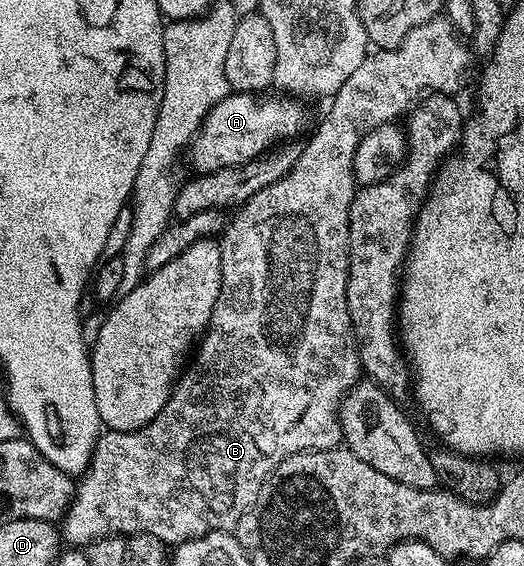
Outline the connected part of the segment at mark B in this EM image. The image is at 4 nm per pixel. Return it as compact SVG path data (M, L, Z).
M435 17L416 25L416 29L409 31L402 44L396 49L391 51L378 49L367 54L360 69L353 70L348 81L344 81L344 85L340 85L340 89L329 100L330 112L319 121L314 136L306 143L306 148L299 155L297 153L290 171L237 208L233 214L235 216L225 224L220 235L218 243L221 249L222 265L220 297L212 309L210 323L197 344L196 354L193 356L194 364L192 364L192 359L189 366L181 372L180 378L174 384L174 390L170 393L170 400L164 405L164 409L160 409L160 413L156 413L156 417L148 425L135 431L106 429L99 434L94 446L94 455L77 480L74 500L71 501L60 523L60 534L71 548L85 549L91 543L109 535L129 537L148 533L152 537L160 537L160 541L164 544L177 545L213 531L233 532L238 526L240 517L256 501L260 489L265 485L271 473L289 455L299 455L302 451L332 451L342 443L342 426L338 420L338 407L342 404L346 392L360 379L358 344L354 342L354 326L348 313L348 297L346 296L348 257L350 256L348 221L356 190L354 182L356 145L360 145L362 138L372 129L385 123L393 123L405 116L410 108L427 93L457 96L457 91L465 85L466 74L470 71L470 55L472 56L472 51L467 40L455 31L446 17Z

